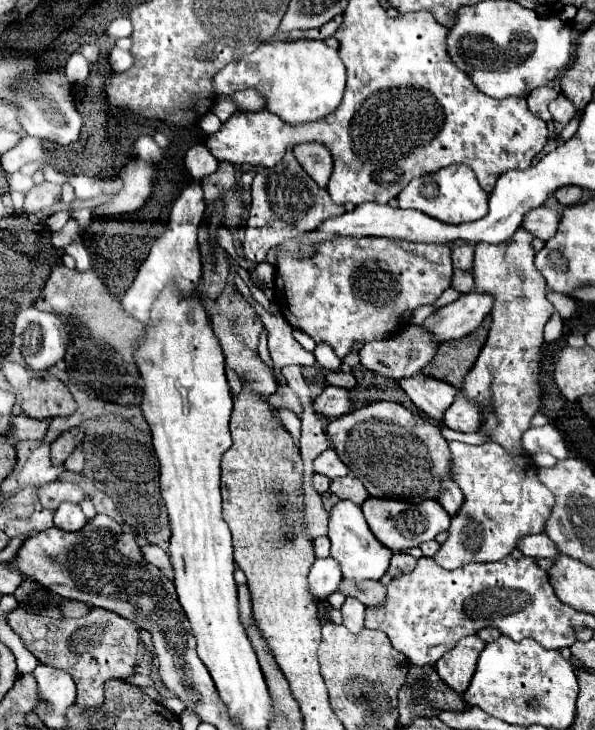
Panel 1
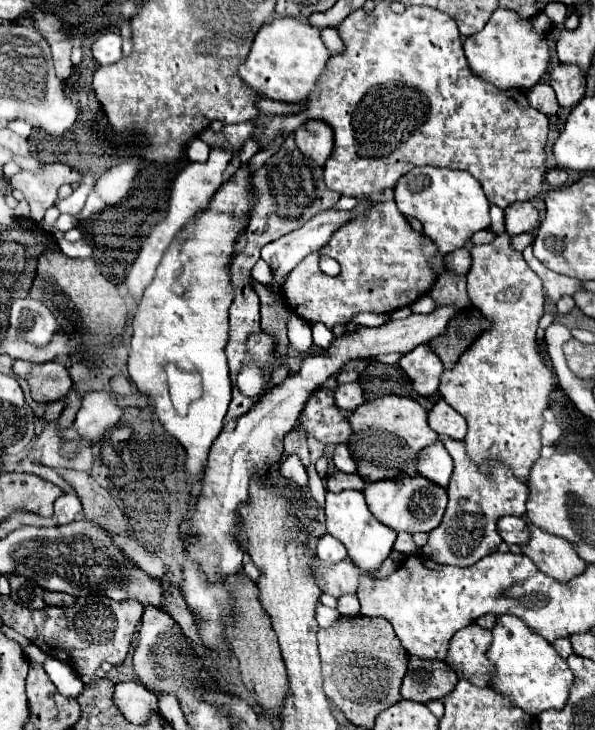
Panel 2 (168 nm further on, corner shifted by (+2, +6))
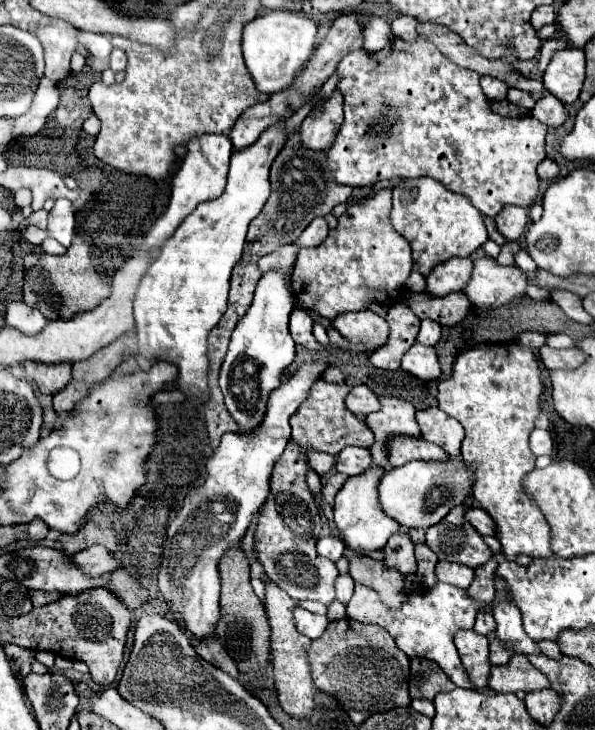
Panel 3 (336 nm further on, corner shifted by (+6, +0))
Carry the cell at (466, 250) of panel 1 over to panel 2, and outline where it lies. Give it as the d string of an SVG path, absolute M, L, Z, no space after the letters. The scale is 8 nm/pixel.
M460 247L460 249L452 251L450 255L444 257L444 265L448 267L448 271L452 271L456 275L466 275L470 271L470 265L472 265L470 251L466 247Z

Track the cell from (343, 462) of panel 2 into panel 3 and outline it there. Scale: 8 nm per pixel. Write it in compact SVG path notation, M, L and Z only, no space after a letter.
M346 447L336 457L336 471L338 473L346 473L350 477L360 475L362 471L366 471L370 467L370 459L372 457L370 457L368 449L362 449L362 447Z

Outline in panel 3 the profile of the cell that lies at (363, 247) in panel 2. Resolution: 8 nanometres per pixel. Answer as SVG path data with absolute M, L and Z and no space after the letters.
M380 191L374 197L348 205L346 213L338 217L338 225L330 229L324 243L316 247L302 247L292 271L292 293L296 301L300 301L306 309L314 315L334 321L342 313L350 311L364 311L372 303L380 303L392 307L398 303L398 297L406 295L406 281L412 273L412 249L410 243L392 227L390 223L390 209L392 209L392 191Z

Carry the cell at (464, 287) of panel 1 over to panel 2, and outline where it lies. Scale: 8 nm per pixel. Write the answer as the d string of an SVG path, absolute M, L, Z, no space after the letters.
M444 271L434 281L432 289L428 291L428 297L432 297L438 307L456 307L456 309L468 307L470 299L466 293L466 277Z

